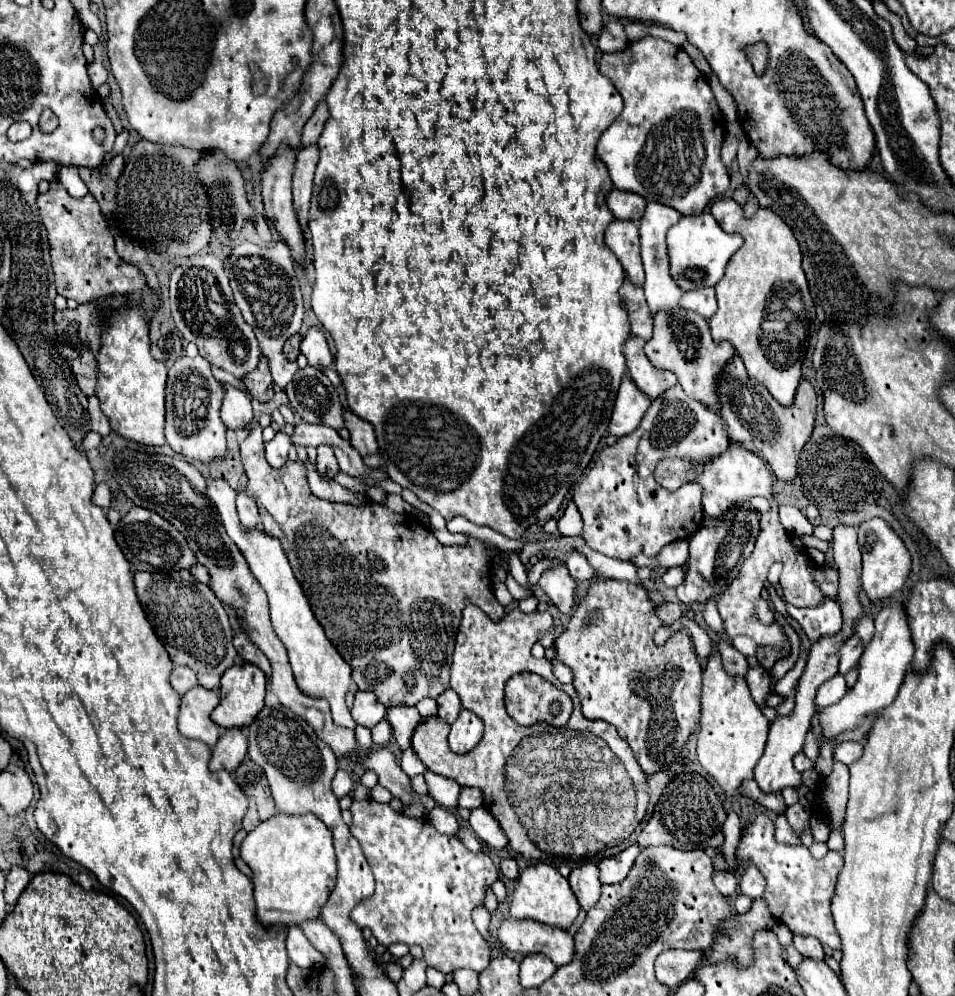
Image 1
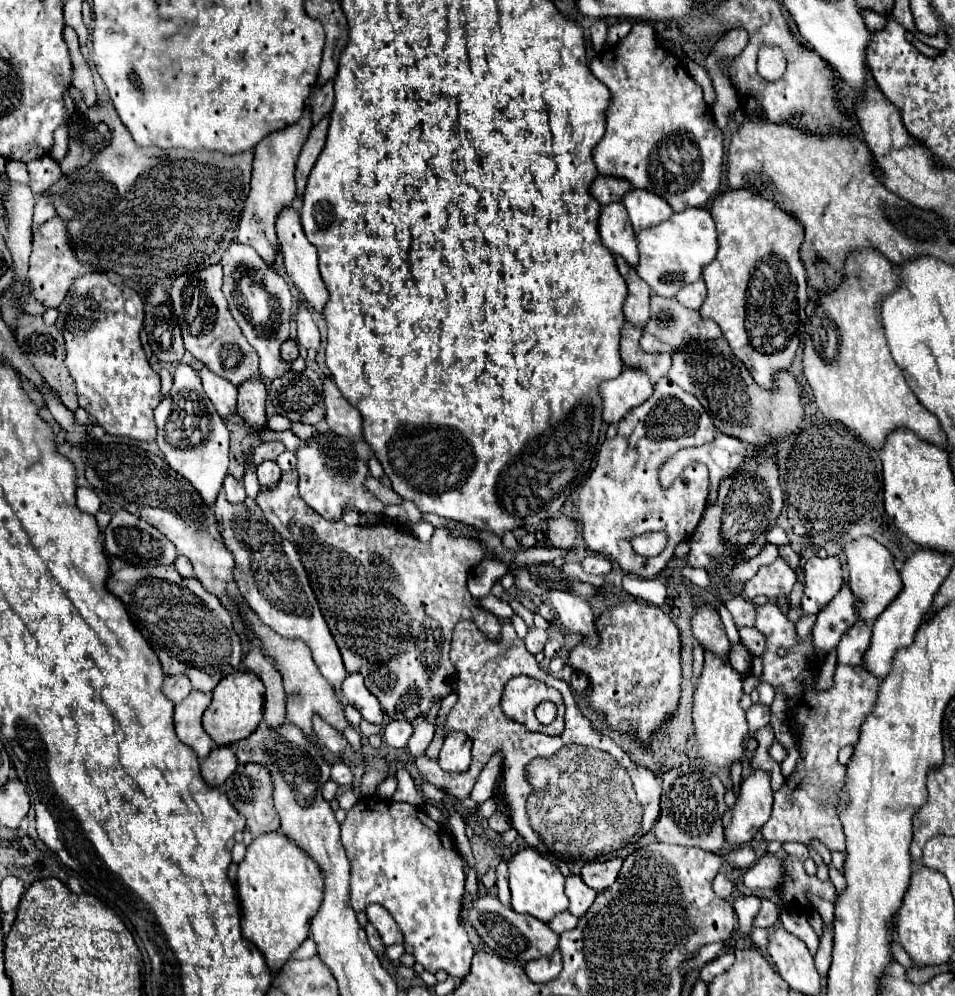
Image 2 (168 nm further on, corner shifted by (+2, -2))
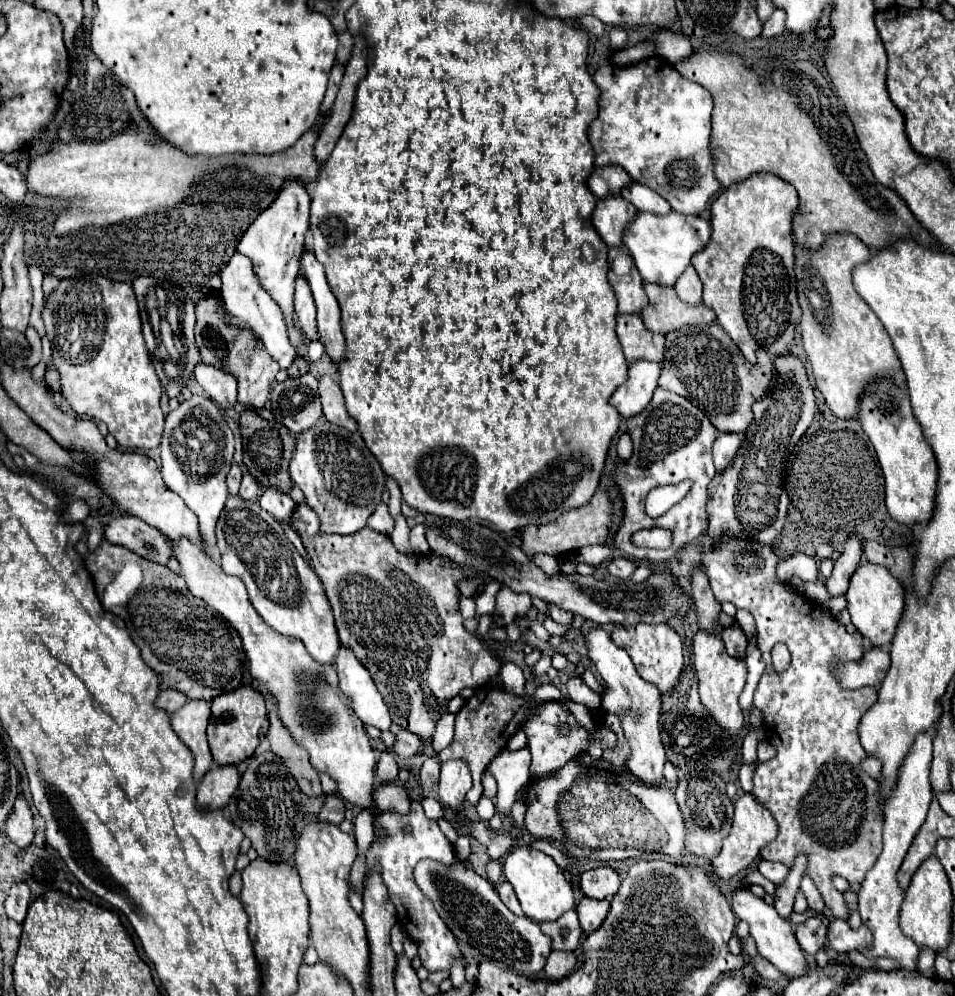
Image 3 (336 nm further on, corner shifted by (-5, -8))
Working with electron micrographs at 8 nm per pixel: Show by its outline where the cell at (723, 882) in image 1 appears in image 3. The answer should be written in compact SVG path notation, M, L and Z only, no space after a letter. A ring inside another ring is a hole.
M739 888L731 896L731 908L733 908L733 912L735 912L735 916L739 920L745 920L749 924L749 934L753 936L755 946L757 946L757 950L759 950L759 954L763 958L767 958L775 968L779 968L781 972L785 972L791 980L797 978L797 976L801 976L801 974L805 974L805 970L809 968L809 964L807 964L807 960L803 956L803 950L797 944L793 928L791 928L791 924L785 918L781 918L777 914L777 910L771 904L767 904L763 898L753 896L751 890Z

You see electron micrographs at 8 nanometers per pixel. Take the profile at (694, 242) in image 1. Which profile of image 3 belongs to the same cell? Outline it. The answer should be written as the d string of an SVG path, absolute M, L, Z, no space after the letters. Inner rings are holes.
M637 212L637 216L623 230L623 244L635 260L637 270L643 280L655 282L661 286L675 286L677 276L691 264L691 256L697 250L703 250L711 238L711 226L699 216L685 216L679 212L669 214L651 214Z

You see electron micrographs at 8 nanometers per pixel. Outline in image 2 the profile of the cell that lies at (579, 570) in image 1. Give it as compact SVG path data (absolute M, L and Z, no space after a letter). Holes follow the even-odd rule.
M598 554L596 556L586 556L580 564L582 564L582 570L584 572L596 574L596 576L602 576L602 574L606 574L612 568L610 560L604 558L604 556L598 556Z

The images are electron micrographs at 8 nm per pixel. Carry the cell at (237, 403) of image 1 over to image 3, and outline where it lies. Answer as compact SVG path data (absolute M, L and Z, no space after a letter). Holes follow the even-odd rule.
M199 362L193 370L195 380L207 392L207 396L221 408L231 408L237 402L237 378L217 366Z

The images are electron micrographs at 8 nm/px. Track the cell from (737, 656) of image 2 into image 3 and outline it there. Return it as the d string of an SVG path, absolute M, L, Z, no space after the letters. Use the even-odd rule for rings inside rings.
M735 622L733 626L729 628L723 628L721 632L721 638L725 642L725 648L729 652L729 656L735 656L735 658L745 658L745 650L747 650L747 638L741 630L741 626Z

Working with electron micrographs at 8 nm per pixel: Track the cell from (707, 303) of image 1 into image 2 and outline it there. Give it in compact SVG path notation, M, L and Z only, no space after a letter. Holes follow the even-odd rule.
M700 280L698 284L688 284L686 288L682 288L678 294L676 294L676 300L686 306L686 308L692 308L692 310L700 310L700 306L704 304L706 300L706 286L704 282Z

